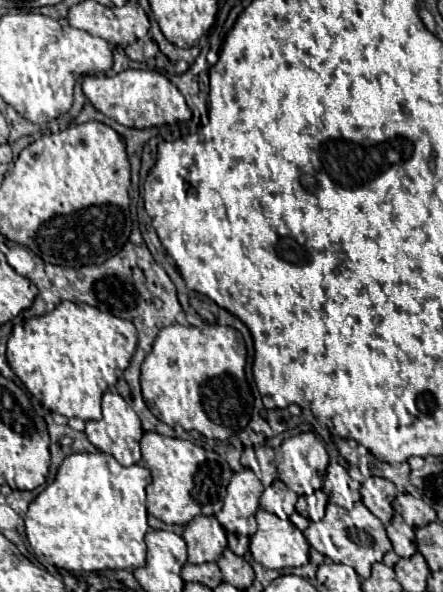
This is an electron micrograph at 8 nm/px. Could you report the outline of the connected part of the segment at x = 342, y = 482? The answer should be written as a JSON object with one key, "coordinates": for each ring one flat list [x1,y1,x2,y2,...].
{"coordinates":[[332,462,324,476,322,490,328,494,328,500,336,506,342,506,350,510,356,500,360,500,360,484,354,482,346,468,342,468,338,462]]}

